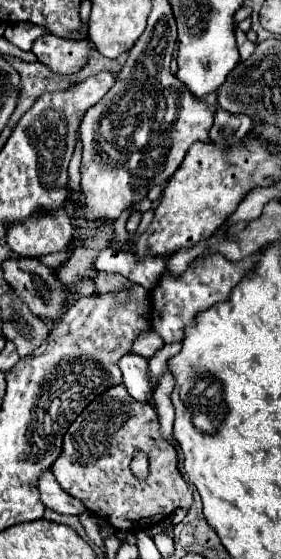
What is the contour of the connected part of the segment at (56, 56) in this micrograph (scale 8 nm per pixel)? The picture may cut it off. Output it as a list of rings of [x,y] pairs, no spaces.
[[[43,35],[35,39],[31,51],[37,55],[37,59],[51,67],[59,75],[75,73],[81,69],[81,65],[89,57],[91,43],[87,39],[63,39],[55,35]]]

